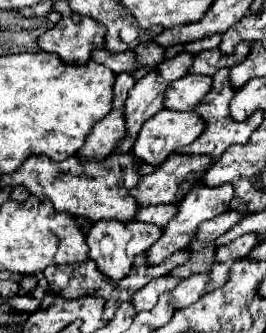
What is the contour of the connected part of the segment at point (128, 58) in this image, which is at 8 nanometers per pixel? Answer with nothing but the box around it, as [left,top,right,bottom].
[91,48,137,74]

